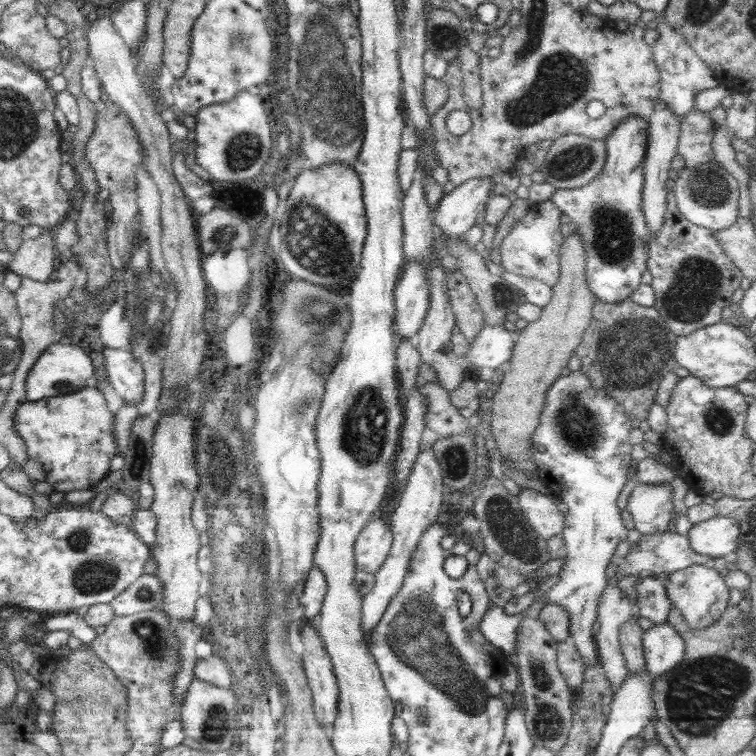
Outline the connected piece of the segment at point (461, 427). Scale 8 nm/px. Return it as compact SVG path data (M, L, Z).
M420 381L417 392L428 399L427 428L439 438L460 435L470 429L471 420L464 418L460 410L450 402L449 394L436 382Z

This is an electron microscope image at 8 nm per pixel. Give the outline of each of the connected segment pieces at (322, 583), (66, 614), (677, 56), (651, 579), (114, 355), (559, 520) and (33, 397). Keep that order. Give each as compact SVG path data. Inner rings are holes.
M315 565L308 570L302 582L302 587L299 589L298 602L304 611L304 617L315 621L320 614L324 597L327 592L327 582L324 574Z
M74 609L50 613L49 616L44 617L43 622L45 630L48 632L68 632L71 636L82 641L83 645L94 643L98 637L95 629L86 624L84 618Z
M664 14L658 15L657 18L659 22L655 30L658 32L658 38L652 46L652 57L660 73L660 96L664 104L670 108L670 112L676 114L681 121L692 108L695 108L696 94L702 90L716 88L719 82L714 77L714 71L696 55L696 51L686 42L684 36L666 24Z
M646 576L637 580L637 603L633 606L634 613L647 618L654 625L668 622L671 602L666 596L666 588L658 576Z
M104 349L104 366L107 378L123 404L138 406L144 396L144 369L134 359L130 351L122 349Z
M524 487L517 498L524 518L544 540L561 534L565 525L564 514L558 510L553 496Z
M61 339L50 344L28 372L26 398L28 401L37 401L74 392L86 387L90 376L94 376L94 366L87 351L67 339Z

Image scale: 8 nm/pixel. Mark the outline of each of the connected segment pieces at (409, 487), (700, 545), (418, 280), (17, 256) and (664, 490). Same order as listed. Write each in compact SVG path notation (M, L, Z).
M432 445L420 451L412 467L412 472L408 476L406 488L401 496L395 501L395 508L391 509L390 532L393 536L390 552L384 561L384 564L375 574L375 582L372 590L365 594L362 599L361 614L361 632L373 632L380 620L384 617L384 612L388 608L388 604L392 602L392 598L400 592L402 588L404 576L408 572L408 564L410 556L414 552L420 536L428 530L430 524L434 524L438 520L440 508L442 508L442 492L444 492L444 484L442 482L442 469L436 459L436 453L432 449Z
M714 516L693 524L687 537L696 554L732 558L738 547L740 526L730 516Z
M414 260L406 261L398 285L395 289L395 324L393 325L394 335L400 340L410 340L412 334L416 334L424 322L428 307L430 306L428 284L424 274L426 266Z
M42 231L38 237L24 239L8 265L8 270L37 281L53 277L59 263L52 232Z
M637 482L627 500L633 525L640 534L656 534L668 530L674 513L670 482L642 484Z

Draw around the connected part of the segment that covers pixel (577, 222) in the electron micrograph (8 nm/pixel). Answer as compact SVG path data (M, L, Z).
M628 116L622 124L616 124L612 135L605 139L607 158L602 172L587 186L576 189L557 189L550 201L572 220L576 232L582 235L586 249L585 278L588 289L602 304L616 304L629 297L642 283L641 277L647 269L650 233L643 216L644 162L650 128L646 120L638 116Z

